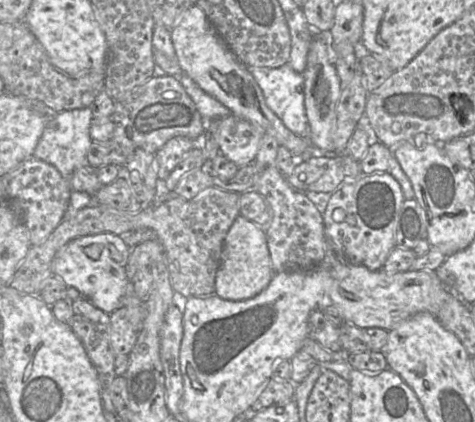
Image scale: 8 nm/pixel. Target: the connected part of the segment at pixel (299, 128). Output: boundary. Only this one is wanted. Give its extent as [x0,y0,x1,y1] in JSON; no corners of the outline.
[249,64,309,138]

